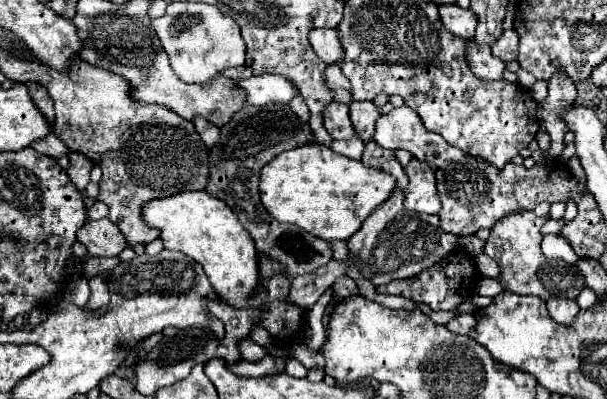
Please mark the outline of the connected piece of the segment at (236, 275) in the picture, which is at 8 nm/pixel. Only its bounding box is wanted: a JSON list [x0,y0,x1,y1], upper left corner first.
[142,192,304,340]

